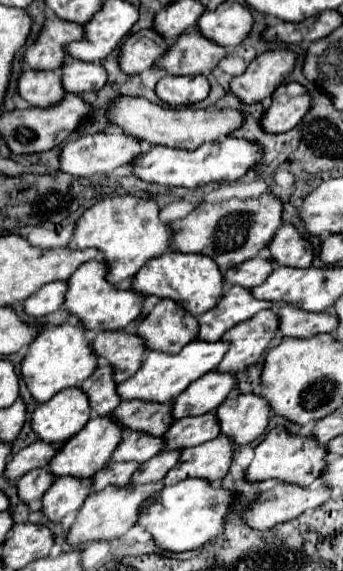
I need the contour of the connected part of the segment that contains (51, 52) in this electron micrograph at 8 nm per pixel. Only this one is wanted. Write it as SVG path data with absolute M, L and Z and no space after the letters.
M48 17L36 41L24 51L24 61L32 69L58 69L64 59L64 45L82 39L82 25Z

